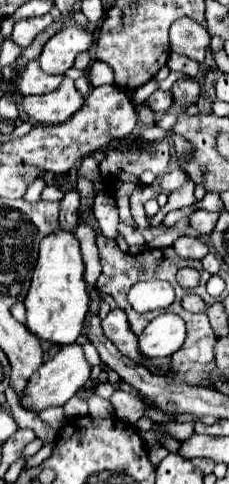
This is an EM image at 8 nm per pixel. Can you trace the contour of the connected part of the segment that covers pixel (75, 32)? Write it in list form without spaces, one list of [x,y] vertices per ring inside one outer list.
[[[71,25],[61,29],[45,43],[37,61],[45,73],[63,75],[69,67],[73,67],[75,55],[79,51],[87,51],[91,45],[93,45],[91,31],[79,25]]]

